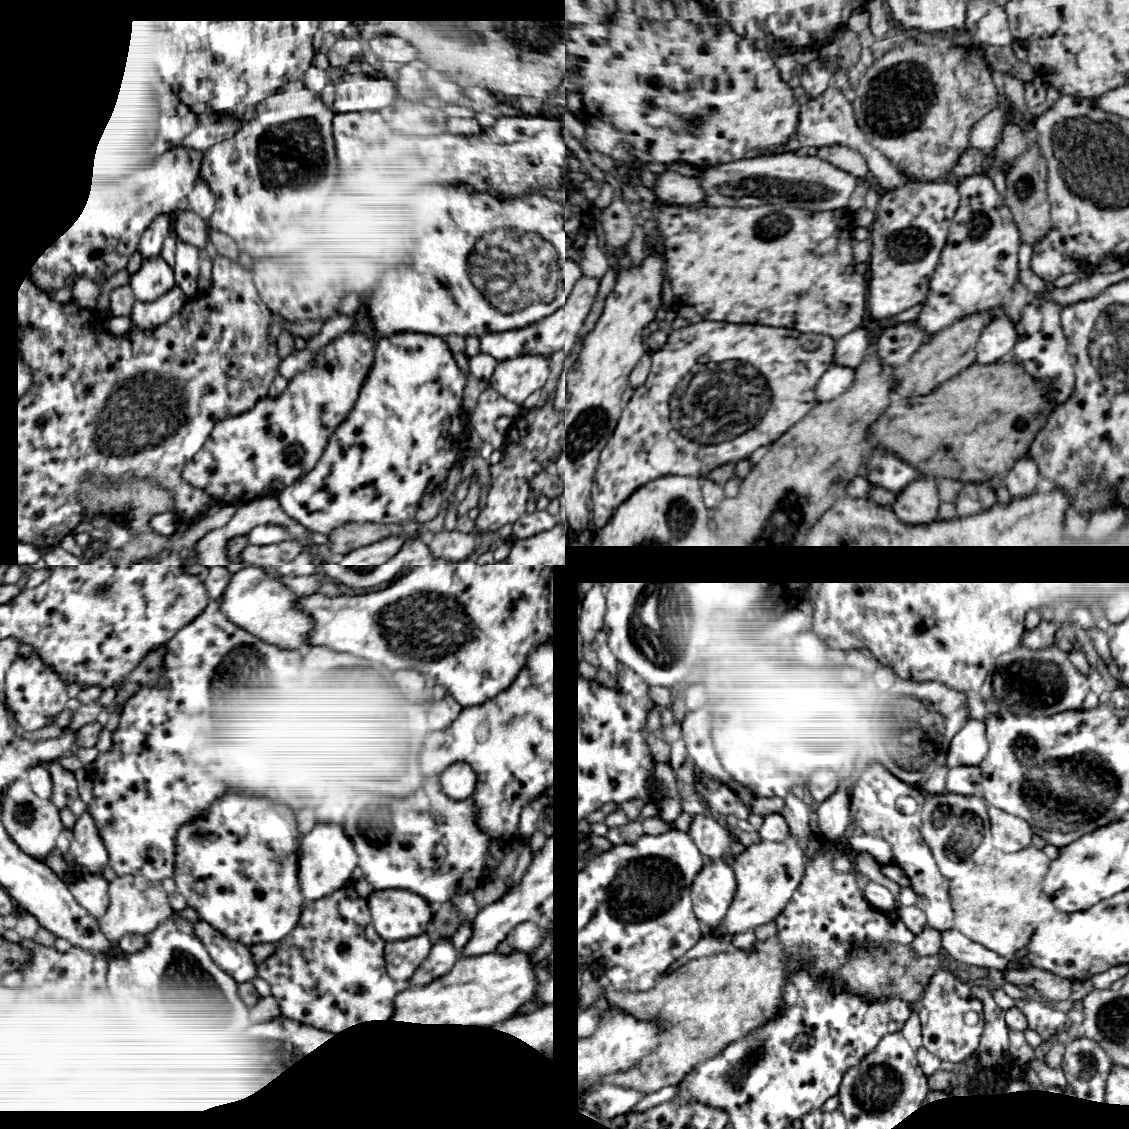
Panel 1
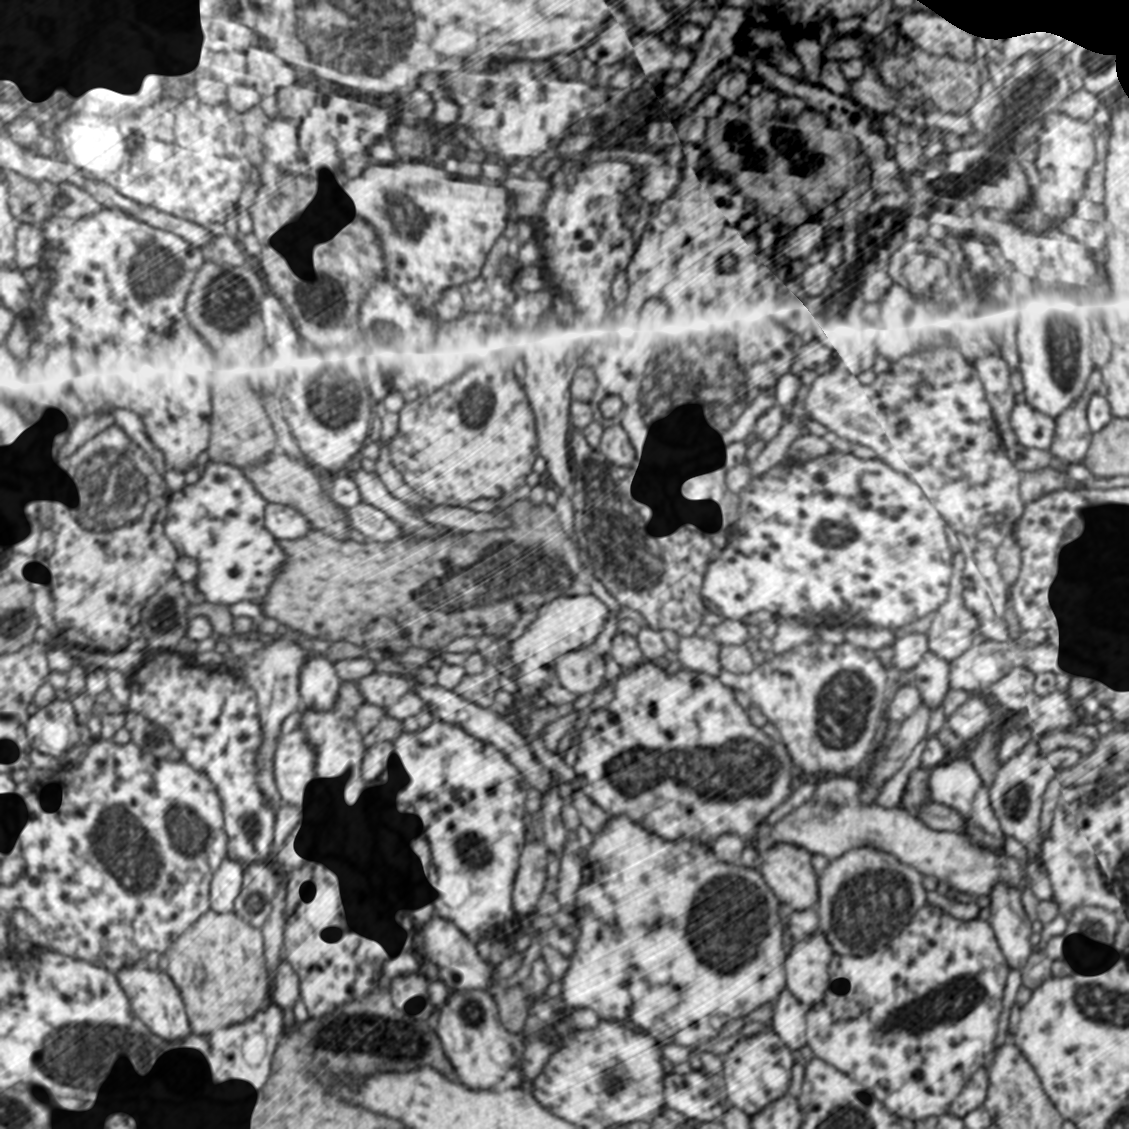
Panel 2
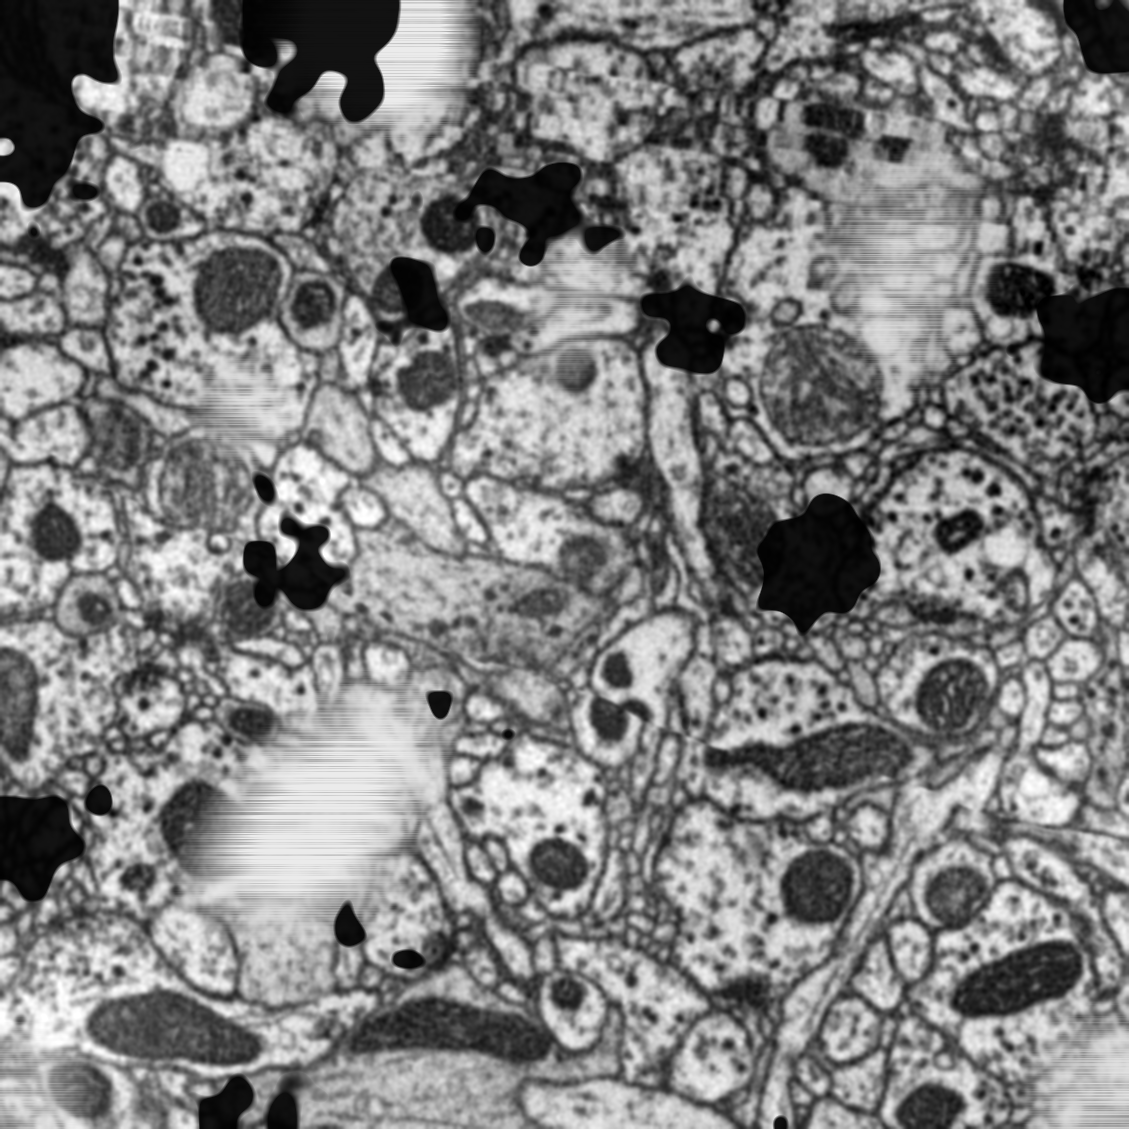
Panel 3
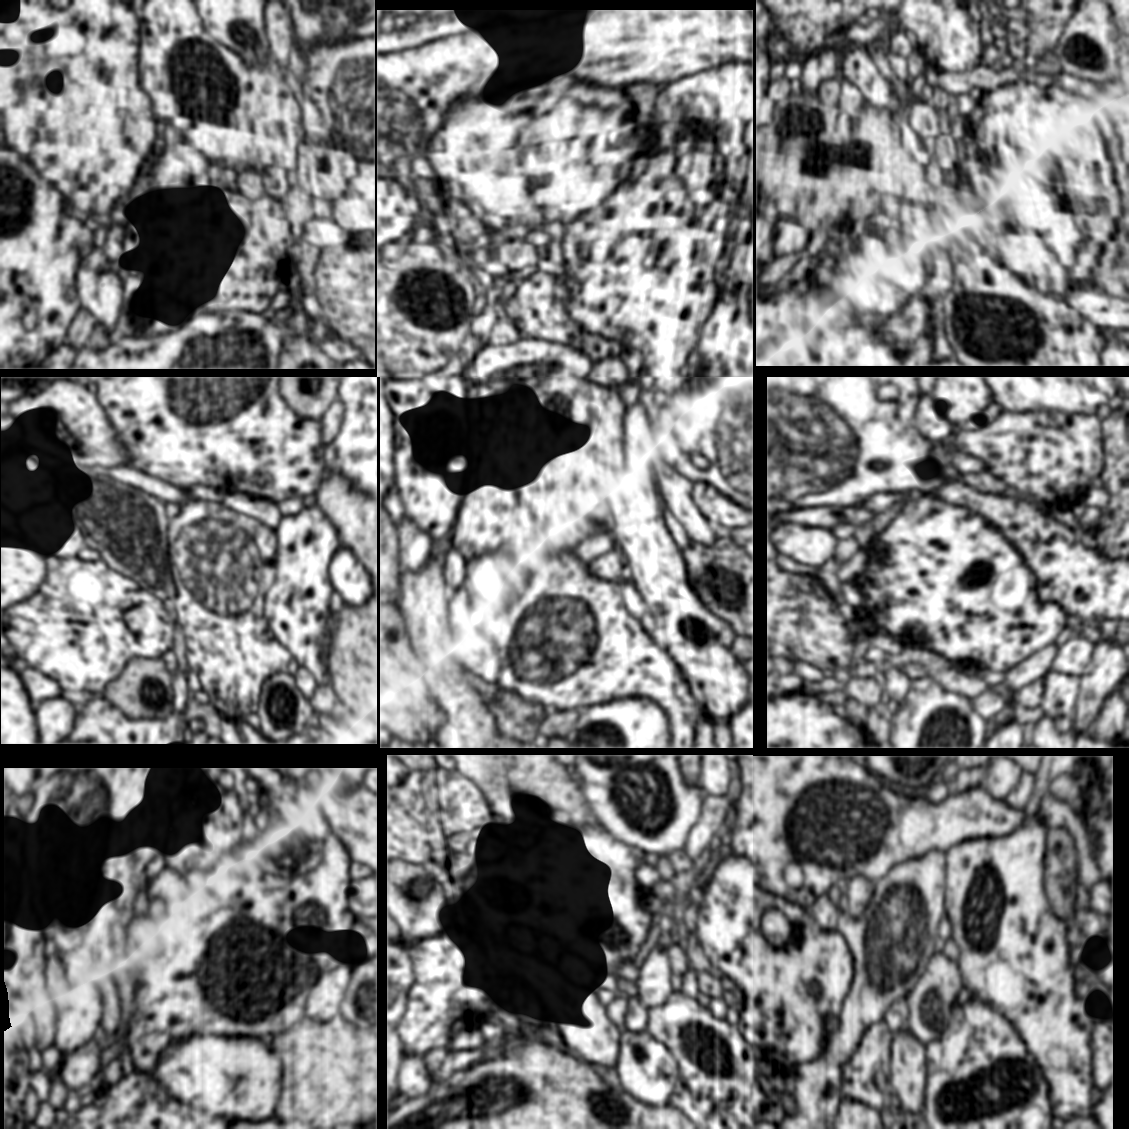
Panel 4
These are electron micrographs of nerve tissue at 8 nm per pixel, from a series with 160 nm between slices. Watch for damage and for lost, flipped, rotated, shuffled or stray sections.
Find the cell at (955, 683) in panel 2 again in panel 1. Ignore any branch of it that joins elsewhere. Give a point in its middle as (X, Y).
(277, 556)

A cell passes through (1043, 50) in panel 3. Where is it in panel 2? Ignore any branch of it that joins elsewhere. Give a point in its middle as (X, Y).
(936, 34)

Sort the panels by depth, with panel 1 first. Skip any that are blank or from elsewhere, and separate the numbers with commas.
1, 4, 3, 2

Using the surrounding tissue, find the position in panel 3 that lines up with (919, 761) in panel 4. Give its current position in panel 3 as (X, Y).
(955, 702)

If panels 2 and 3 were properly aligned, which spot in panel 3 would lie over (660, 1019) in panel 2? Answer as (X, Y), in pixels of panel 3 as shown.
(753, 985)

